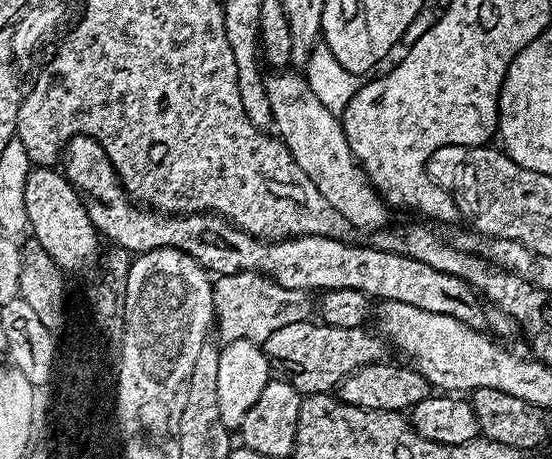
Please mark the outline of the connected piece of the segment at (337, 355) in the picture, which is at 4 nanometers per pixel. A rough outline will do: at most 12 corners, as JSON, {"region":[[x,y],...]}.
{"region":[[309,318],[263,340],[297,392],[329,392],[382,359],[367,327]]}

